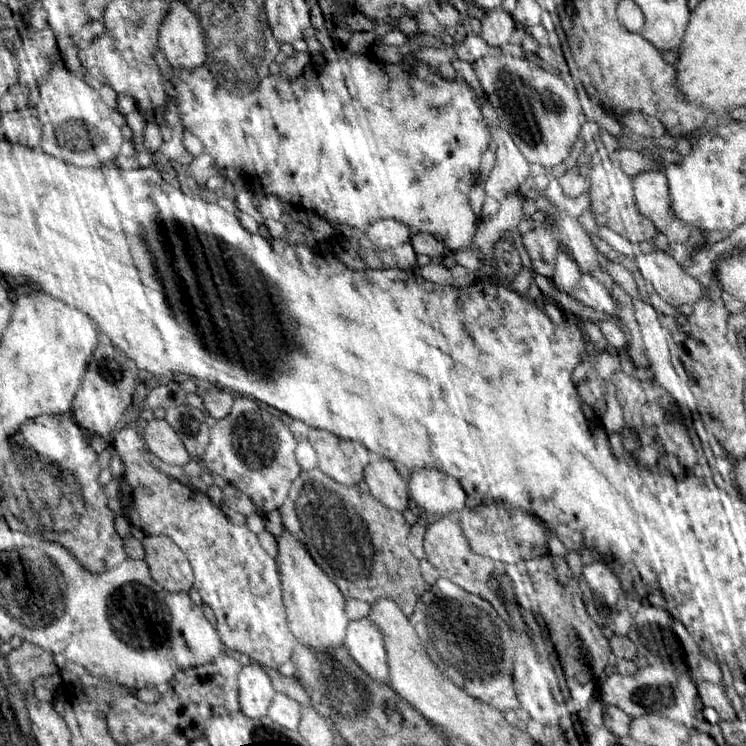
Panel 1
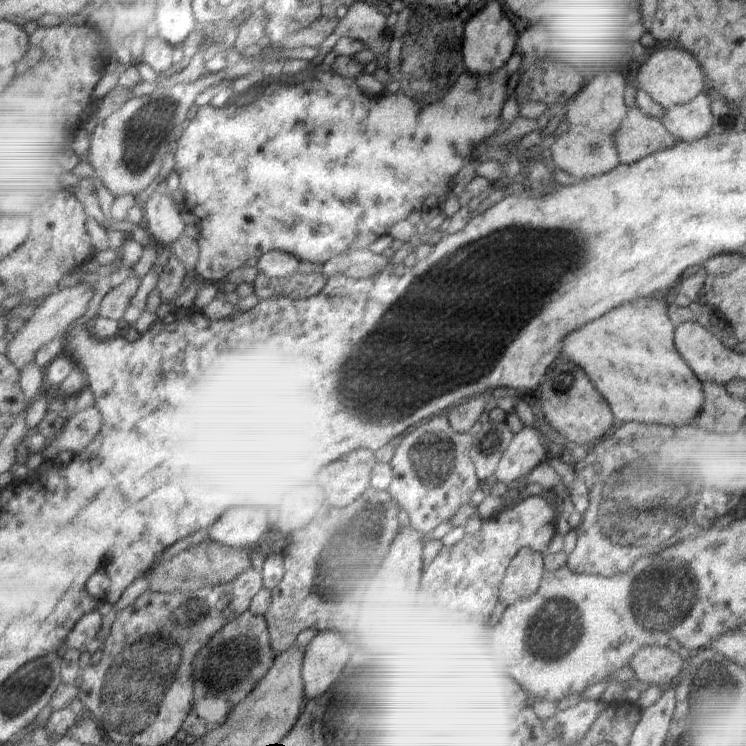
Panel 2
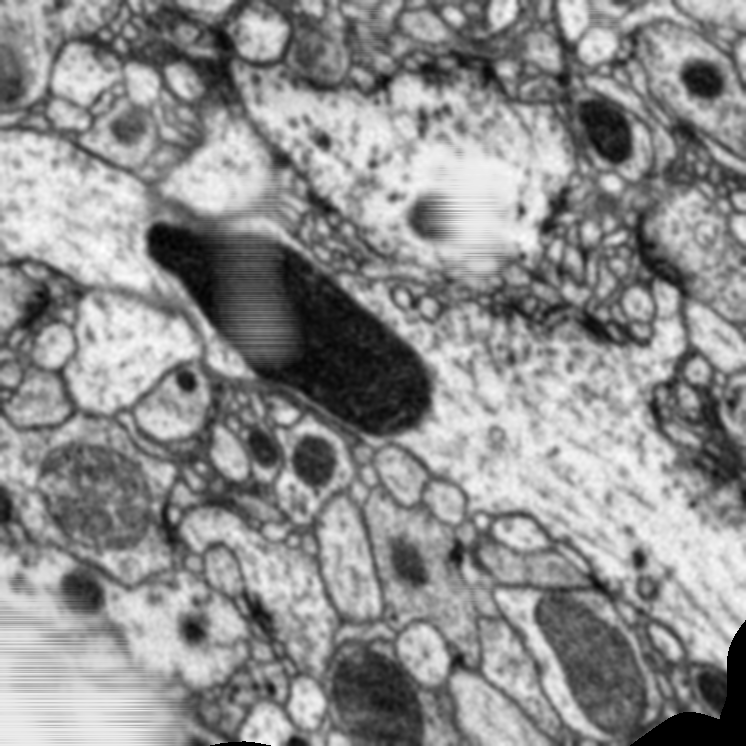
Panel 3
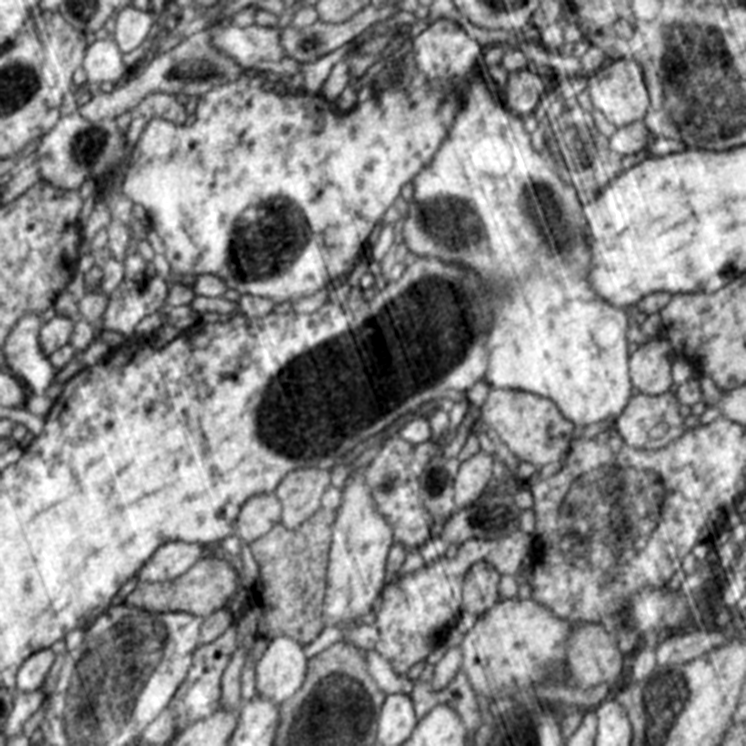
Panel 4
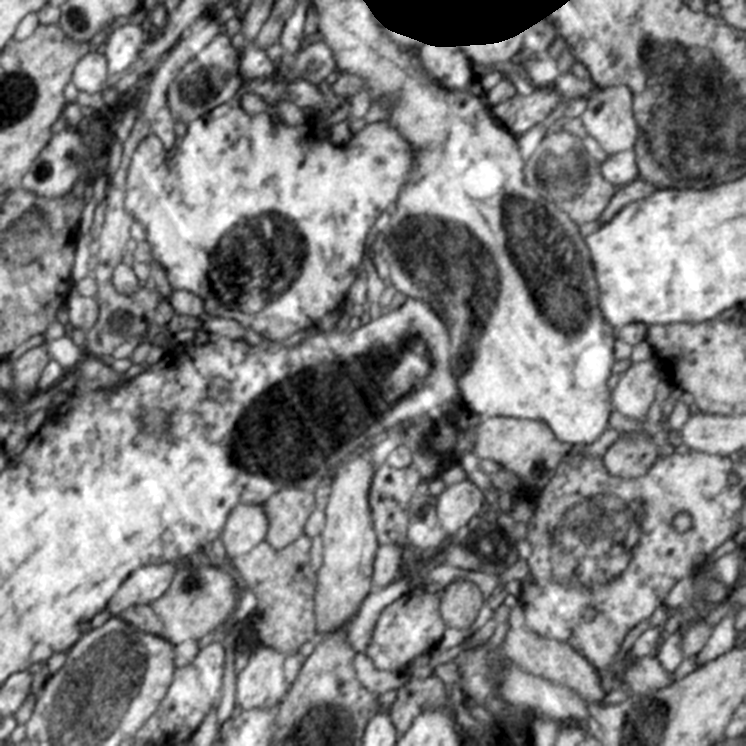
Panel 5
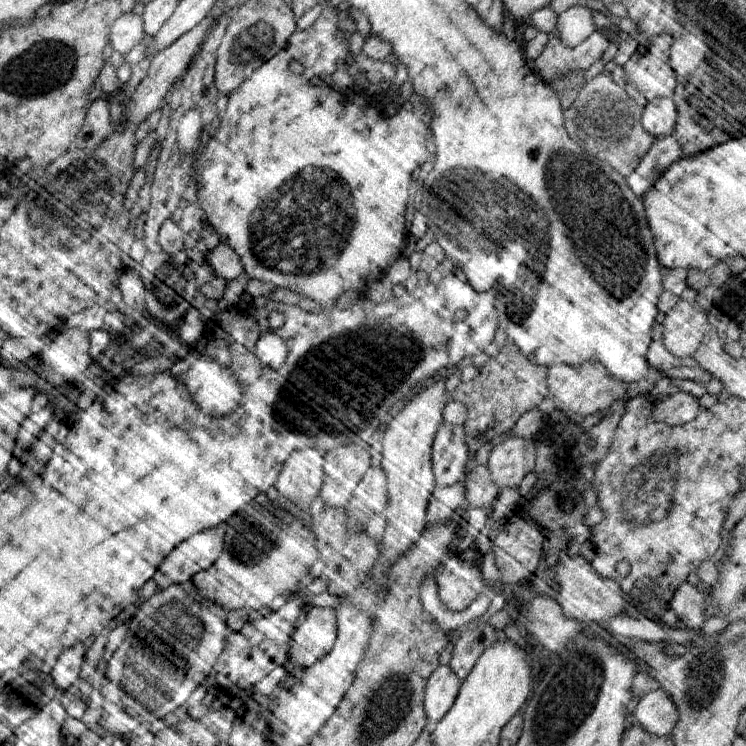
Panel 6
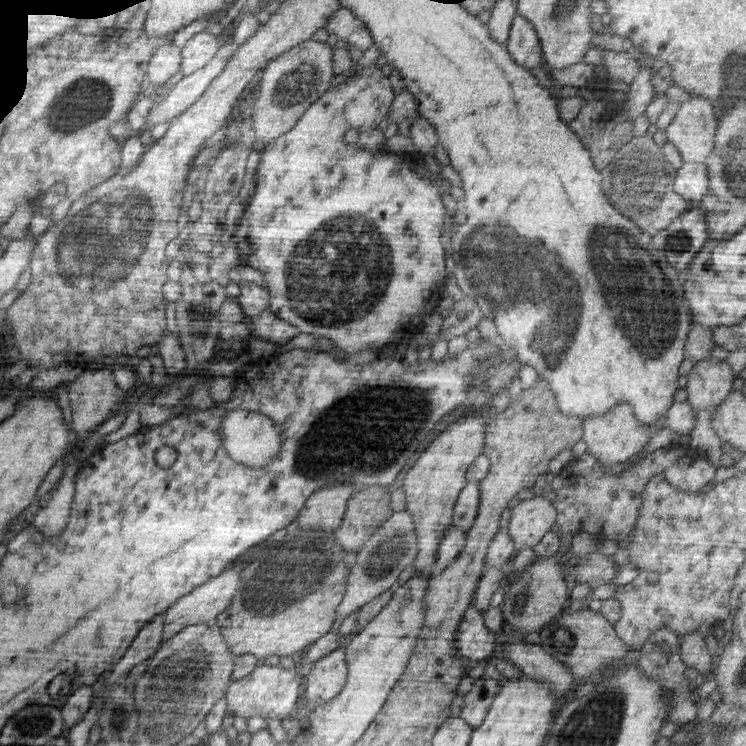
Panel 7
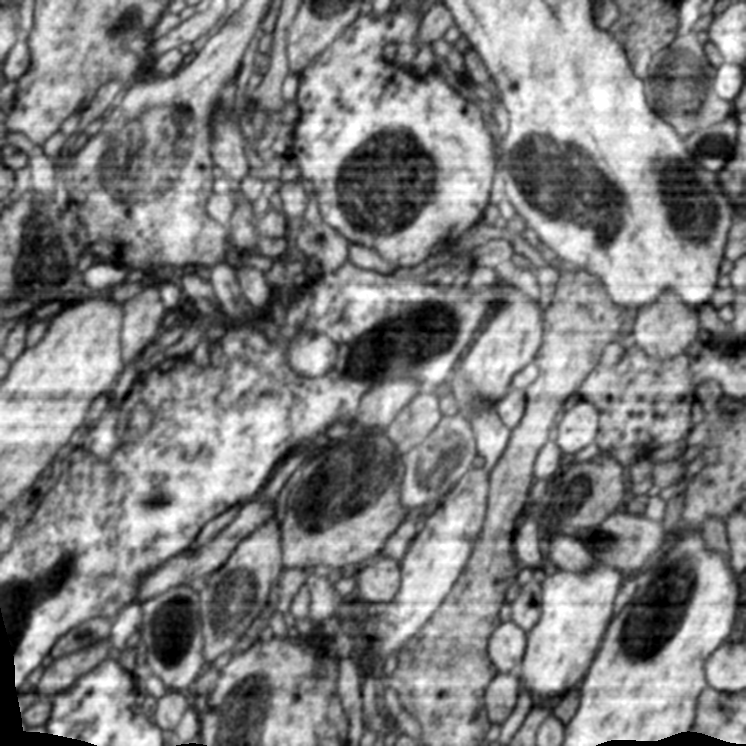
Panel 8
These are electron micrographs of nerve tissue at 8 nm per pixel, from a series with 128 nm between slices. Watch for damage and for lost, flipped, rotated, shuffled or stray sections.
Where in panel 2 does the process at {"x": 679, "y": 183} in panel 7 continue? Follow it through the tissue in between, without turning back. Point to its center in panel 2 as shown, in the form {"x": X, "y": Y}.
{"x": 688, "y": 123}

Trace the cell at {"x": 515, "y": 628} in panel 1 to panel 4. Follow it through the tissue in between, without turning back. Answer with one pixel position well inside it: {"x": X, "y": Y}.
{"x": 132, "y": 661}

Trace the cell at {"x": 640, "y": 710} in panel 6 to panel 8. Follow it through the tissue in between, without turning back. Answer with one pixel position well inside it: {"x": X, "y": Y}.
{"x": 731, "y": 668}

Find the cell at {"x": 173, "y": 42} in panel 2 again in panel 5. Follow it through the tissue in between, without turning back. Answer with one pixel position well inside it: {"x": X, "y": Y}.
{"x": 126, "y": 42}

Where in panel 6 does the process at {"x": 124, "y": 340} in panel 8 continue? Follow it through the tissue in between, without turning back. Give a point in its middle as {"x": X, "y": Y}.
{"x": 65, "y": 360}

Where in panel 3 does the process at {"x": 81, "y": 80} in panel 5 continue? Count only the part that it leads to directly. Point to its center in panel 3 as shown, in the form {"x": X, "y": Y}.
{"x": 599, "y": 44}

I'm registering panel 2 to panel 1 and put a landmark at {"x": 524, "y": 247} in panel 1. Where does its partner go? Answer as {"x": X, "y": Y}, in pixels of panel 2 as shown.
{"x": 152, "y": 281}

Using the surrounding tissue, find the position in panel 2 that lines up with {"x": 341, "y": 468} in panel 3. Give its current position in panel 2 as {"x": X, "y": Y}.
{"x": 404, "y": 468}

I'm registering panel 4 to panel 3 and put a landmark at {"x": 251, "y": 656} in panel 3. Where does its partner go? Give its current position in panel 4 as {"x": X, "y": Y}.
{"x": 452, "y": 678}

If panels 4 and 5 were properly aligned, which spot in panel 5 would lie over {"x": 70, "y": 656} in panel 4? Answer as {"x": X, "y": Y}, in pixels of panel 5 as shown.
{"x": 52, "y": 672}

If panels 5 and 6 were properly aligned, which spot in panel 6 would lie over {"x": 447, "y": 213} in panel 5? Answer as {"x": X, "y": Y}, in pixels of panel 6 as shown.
{"x": 492, "y": 166}

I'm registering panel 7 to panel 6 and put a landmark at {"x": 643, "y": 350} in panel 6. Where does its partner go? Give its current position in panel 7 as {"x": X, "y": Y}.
{"x": 669, "y": 412}

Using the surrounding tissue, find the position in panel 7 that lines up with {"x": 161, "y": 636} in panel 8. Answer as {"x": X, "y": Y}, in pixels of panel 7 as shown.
{"x": 108, "y": 722}

